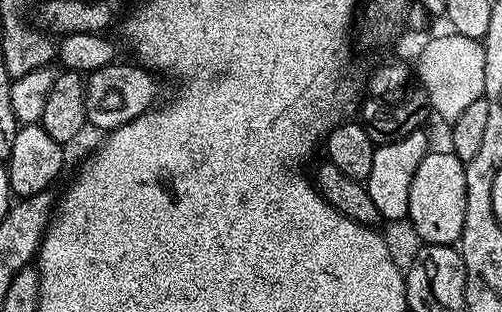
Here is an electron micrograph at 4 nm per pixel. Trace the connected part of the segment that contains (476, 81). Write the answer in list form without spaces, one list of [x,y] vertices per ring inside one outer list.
[[[453,31],[432,38],[422,49],[418,63],[414,65],[418,77],[426,91],[429,108],[438,113],[439,117],[453,124],[460,119],[460,114],[469,104],[485,96],[484,69],[486,67],[486,49],[483,42],[468,39]]]

